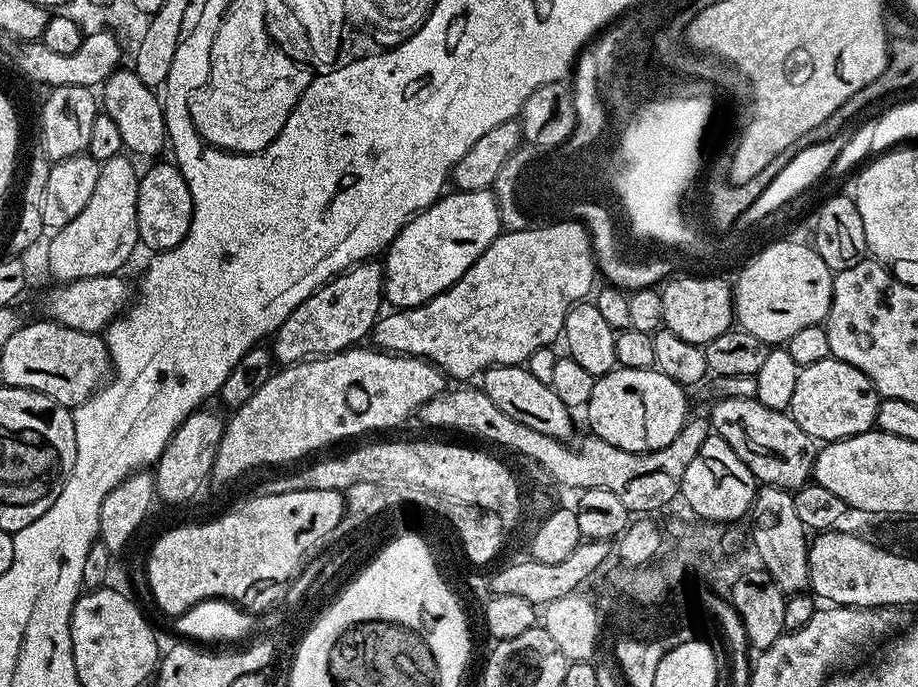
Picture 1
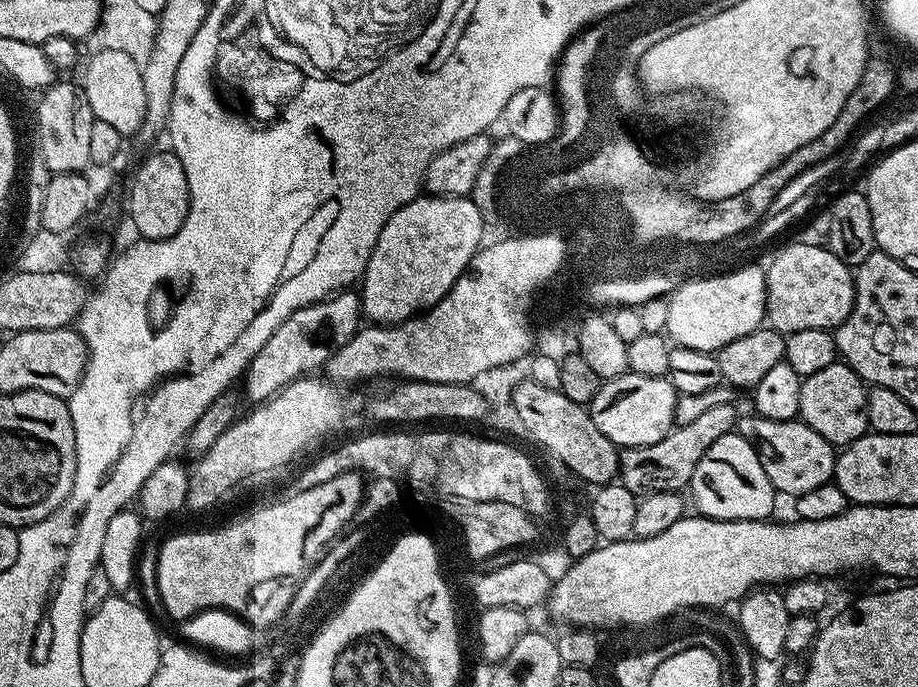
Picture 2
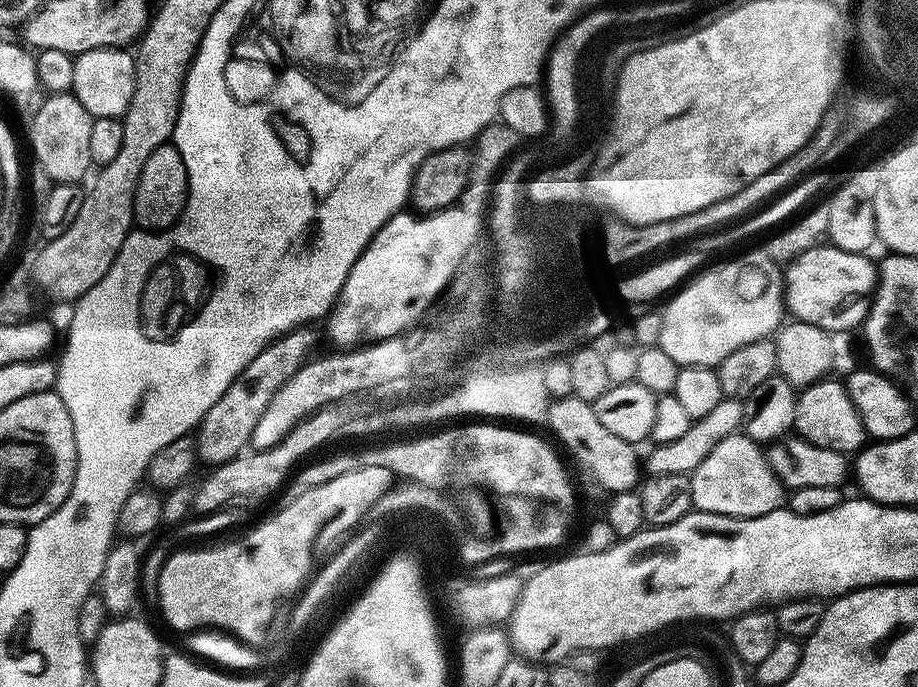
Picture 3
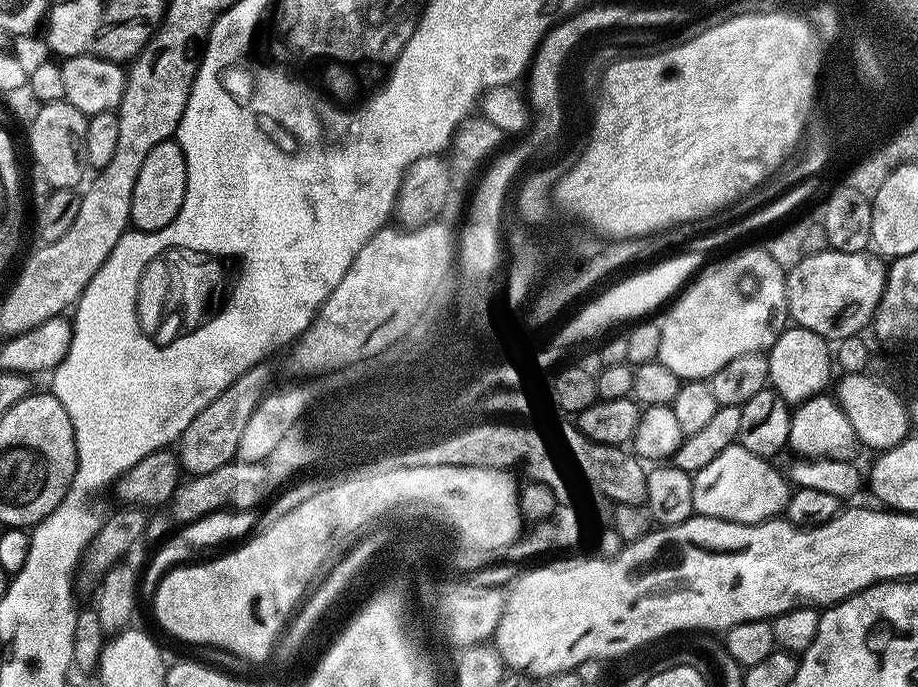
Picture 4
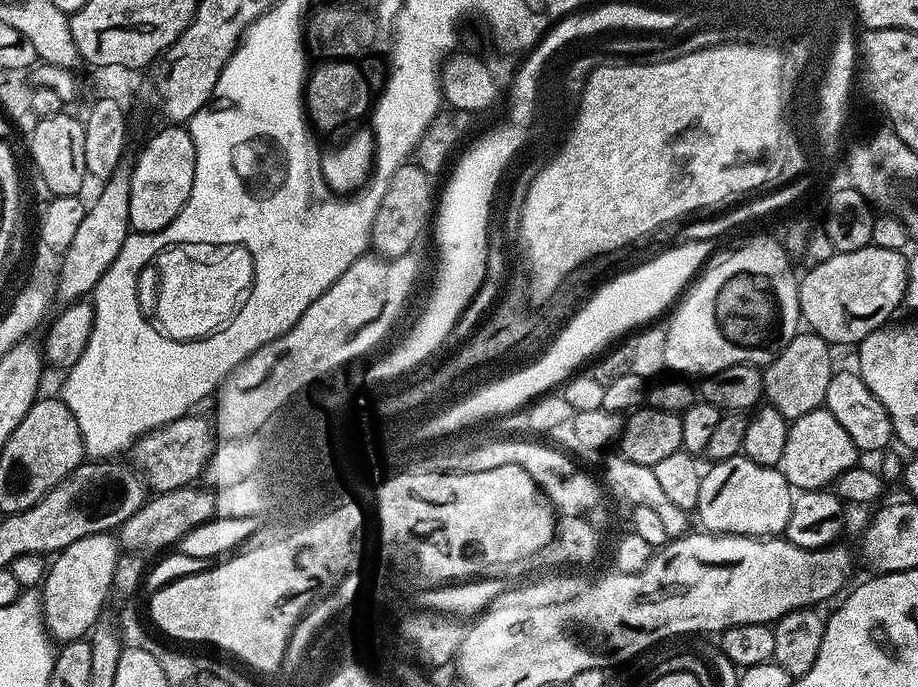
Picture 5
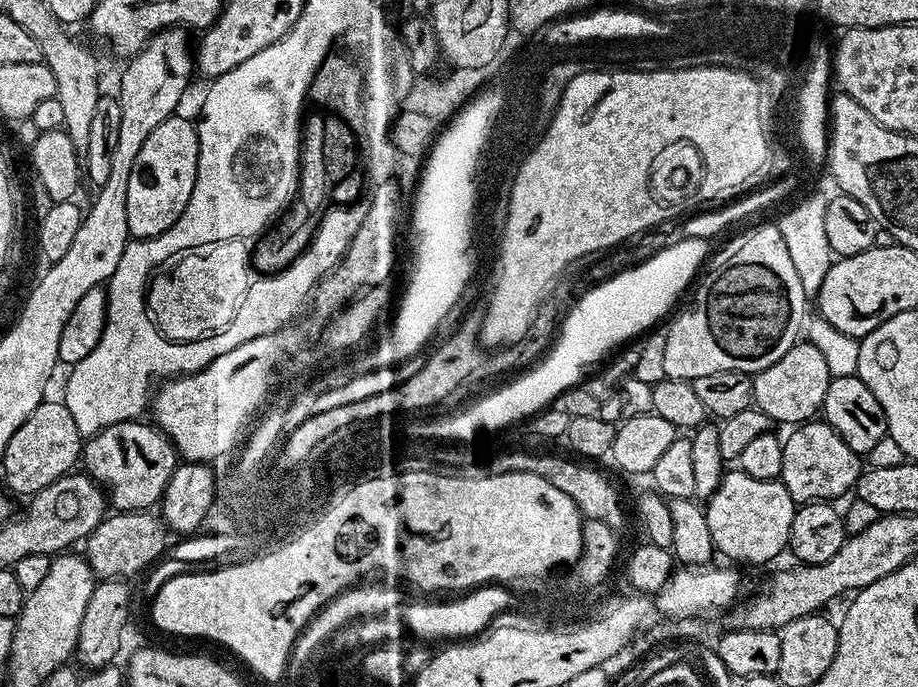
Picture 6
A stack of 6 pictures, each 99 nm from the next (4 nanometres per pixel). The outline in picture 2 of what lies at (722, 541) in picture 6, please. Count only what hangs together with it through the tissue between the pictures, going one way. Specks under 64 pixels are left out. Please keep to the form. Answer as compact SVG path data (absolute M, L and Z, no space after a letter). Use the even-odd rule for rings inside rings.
M735 430L718 438L718 442L706 450L692 475L691 492L696 503L695 511L712 520L768 520L778 499L770 478L766 478L766 470L762 470L754 446L750 446L750 442Z

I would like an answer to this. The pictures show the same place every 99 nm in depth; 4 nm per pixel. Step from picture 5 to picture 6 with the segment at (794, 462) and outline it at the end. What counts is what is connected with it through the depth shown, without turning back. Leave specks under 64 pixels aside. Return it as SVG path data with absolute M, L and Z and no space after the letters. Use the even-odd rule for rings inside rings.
M805 422L799 426L793 427L792 432L783 441L782 450L782 470L778 479L786 486L790 498L796 501L797 505L814 503L816 501L836 502L839 496L844 496L853 491L856 487L856 480L862 471L860 465L861 457L826 422Z

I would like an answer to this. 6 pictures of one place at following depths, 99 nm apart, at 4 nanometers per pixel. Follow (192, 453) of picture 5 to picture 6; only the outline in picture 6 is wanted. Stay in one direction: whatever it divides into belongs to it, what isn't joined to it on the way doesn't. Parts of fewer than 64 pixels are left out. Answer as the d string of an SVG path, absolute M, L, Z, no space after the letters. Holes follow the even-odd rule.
M139 419L118 422L102 428L98 434L87 437L82 444L82 468L104 489L111 507L116 512L143 512L151 509L151 504L161 503L167 483L170 482L178 465L178 453L171 440L151 423L140 424Z

